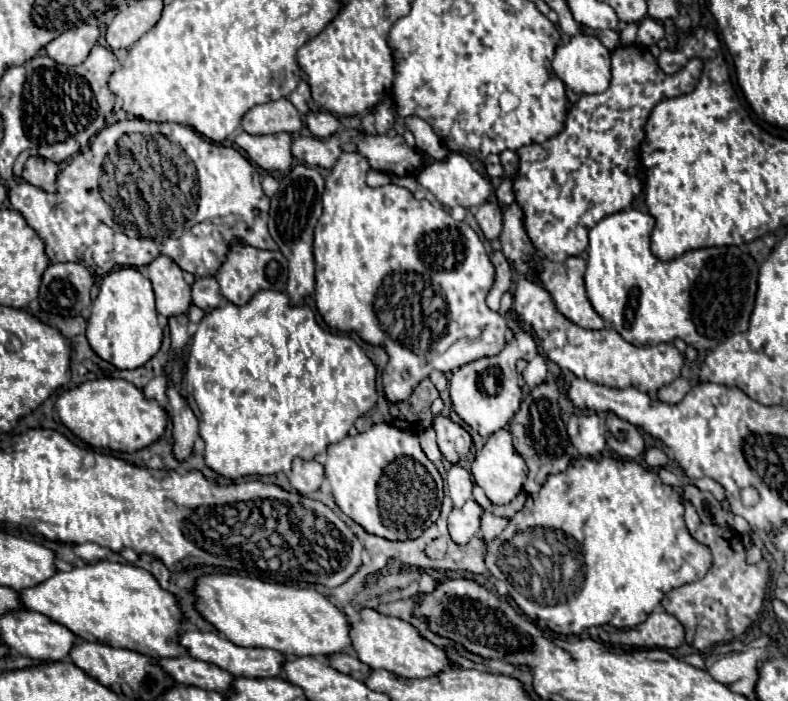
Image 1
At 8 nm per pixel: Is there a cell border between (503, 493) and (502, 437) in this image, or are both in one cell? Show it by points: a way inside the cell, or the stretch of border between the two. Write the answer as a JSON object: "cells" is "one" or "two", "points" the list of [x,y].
{"cells":"one","points":[[502,492]]}

